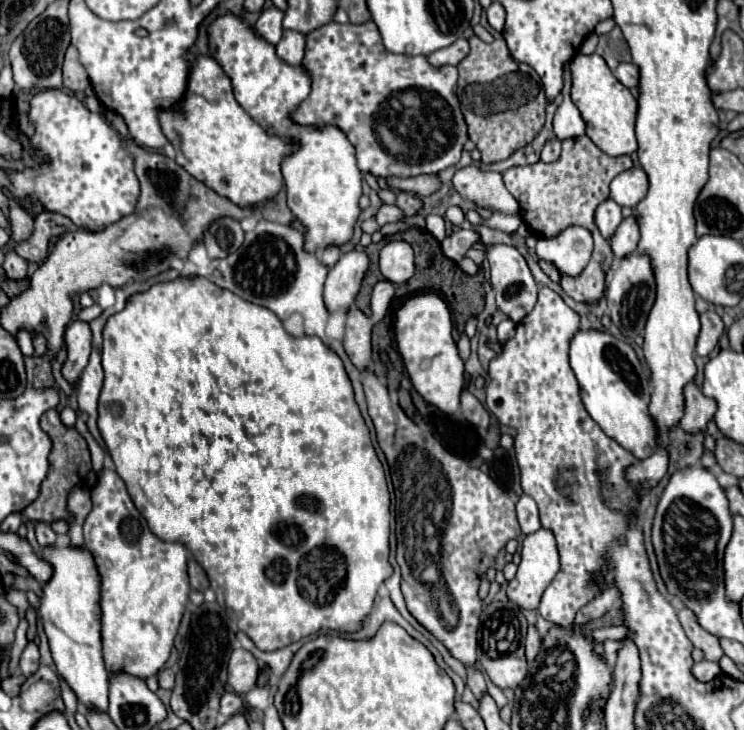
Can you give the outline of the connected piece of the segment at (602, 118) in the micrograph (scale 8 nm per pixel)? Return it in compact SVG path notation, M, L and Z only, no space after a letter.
M577 53L571 59L571 99L575 107L581 111L587 123L587 137L609 155L631 155L637 151L635 139L635 115L637 115L637 99L631 91L615 79L605 59L597 53L583 55Z

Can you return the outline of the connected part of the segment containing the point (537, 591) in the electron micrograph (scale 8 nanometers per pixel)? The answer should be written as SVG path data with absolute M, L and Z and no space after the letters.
M539 529L525 537L523 549L521 549L521 563L517 569L517 575L513 581L509 581L507 597L517 603L521 609L537 609L543 591L549 587L553 577L559 571L559 553L555 545L555 537L549 529Z

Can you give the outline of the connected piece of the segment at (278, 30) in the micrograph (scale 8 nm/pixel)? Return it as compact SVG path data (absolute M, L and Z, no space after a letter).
M269 7L261 13L261 17L255 23L255 31L259 37L263 37L265 41L269 41L271 45L277 45L277 41L283 35L283 11L279 11L277 7Z

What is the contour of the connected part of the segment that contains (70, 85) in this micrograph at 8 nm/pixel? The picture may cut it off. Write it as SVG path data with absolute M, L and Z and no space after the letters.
M69 45L63 61L63 85L73 93L85 91L89 87L89 75L79 63L79 53L73 45Z

